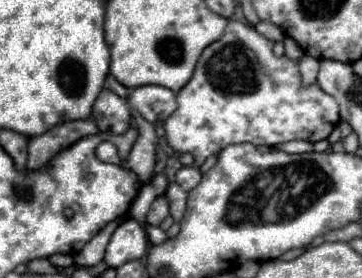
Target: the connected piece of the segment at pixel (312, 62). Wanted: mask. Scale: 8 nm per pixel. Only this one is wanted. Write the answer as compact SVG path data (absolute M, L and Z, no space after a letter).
M303 55L303 59L299 61L299 71L303 77L303 87L309 87L313 83L317 83L317 73L319 73L319 59Z

